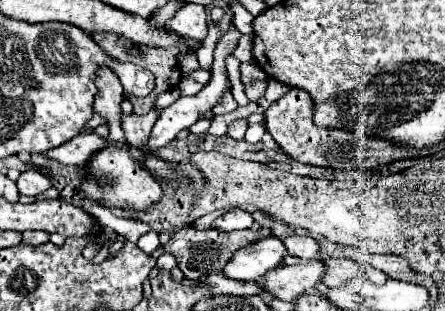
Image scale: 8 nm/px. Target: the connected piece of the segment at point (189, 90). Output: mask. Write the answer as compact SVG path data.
M183 78L178 85L180 89L181 96L194 96L201 89L203 89L204 85L191 80L190 78Z

